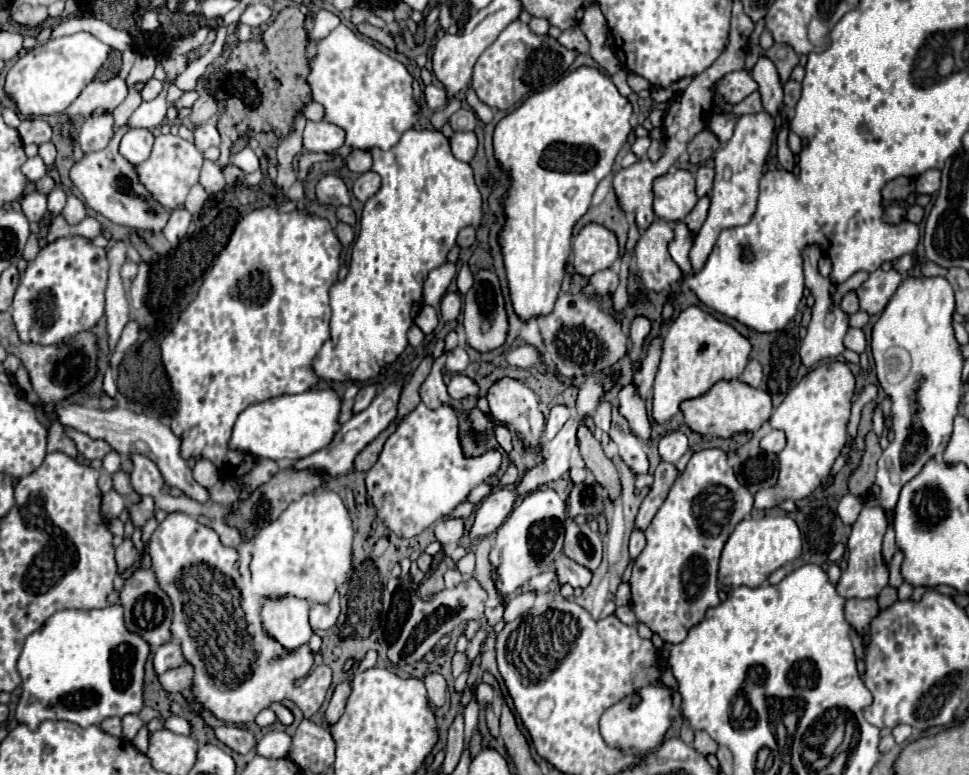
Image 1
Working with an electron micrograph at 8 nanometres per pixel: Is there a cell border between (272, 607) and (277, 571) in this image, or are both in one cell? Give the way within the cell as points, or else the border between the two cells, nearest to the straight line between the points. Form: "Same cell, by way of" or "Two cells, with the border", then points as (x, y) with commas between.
Two cells, with the border (260, 603), (266, 597), (277, 597), (284, 595), (296, 596), (297, 598), (308, 600), (310, 603)

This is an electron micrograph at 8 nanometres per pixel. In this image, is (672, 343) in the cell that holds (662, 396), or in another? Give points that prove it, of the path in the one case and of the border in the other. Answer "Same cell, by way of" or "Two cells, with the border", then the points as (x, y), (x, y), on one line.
Same cell, by way of (668, 369)

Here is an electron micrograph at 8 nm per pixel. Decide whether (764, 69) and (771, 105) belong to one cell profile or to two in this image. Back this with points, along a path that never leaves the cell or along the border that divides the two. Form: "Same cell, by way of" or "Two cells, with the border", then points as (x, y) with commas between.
Same cell, by way of (777, 94)

